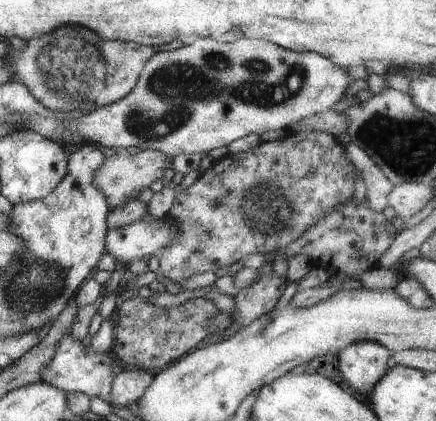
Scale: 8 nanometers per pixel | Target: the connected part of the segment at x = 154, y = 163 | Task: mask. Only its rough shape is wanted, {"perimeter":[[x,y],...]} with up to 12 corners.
{"perimeter":[[153,149],[112,151],[94,173],[110,209],[149,188],[169,168]]}

